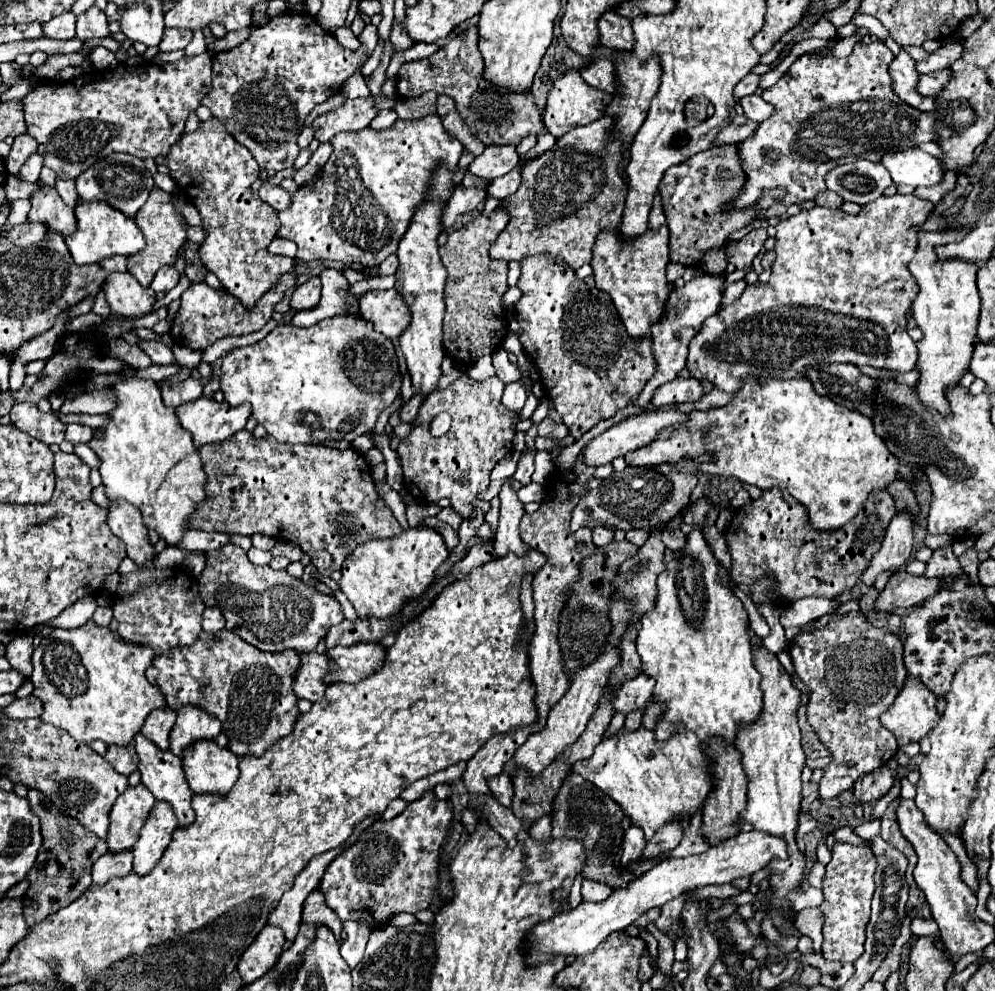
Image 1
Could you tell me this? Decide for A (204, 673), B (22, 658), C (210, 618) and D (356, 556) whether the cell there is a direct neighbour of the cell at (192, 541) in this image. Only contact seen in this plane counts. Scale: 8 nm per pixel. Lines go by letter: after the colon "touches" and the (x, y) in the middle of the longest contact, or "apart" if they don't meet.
A: apart
B: apart
C: apart
D: apart

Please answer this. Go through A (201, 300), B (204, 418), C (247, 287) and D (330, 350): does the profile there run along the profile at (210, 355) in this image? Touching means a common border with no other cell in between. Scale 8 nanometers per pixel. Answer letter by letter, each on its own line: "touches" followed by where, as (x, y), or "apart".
A: touches (237, 335)
B: apart
C: apart
D: touches (258, 340)

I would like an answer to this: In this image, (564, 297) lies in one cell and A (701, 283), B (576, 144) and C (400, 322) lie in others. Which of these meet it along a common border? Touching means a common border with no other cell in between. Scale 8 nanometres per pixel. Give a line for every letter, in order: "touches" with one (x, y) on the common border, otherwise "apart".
A: touches (651, 353)
B: touches (551, 256)
C: apart

